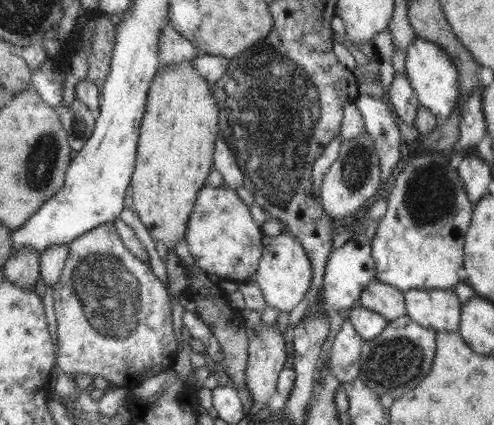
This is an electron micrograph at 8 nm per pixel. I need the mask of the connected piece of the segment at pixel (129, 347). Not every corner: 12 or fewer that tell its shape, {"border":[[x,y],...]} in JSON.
{"border":[[114,223],[69,244],[55,370],[173,367],[165,283]]}

